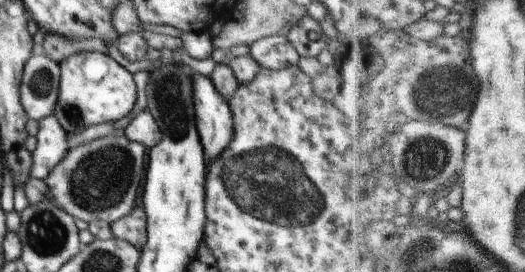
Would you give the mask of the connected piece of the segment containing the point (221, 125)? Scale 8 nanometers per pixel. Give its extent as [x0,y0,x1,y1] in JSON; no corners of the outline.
[192,71,234,163]

